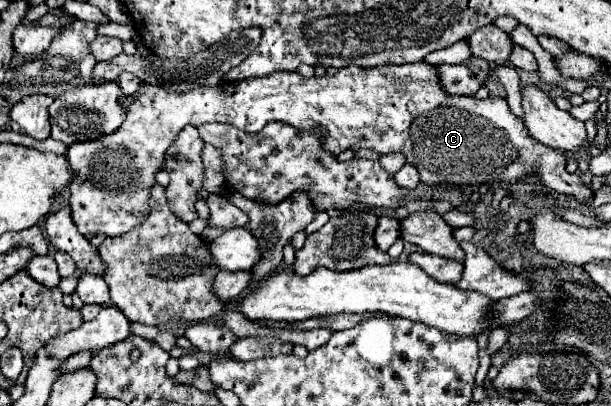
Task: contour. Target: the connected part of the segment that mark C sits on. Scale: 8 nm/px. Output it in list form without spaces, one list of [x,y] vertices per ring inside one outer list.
[[[426,62],[404,64],[404,66],[376,66],[376,68],[358,68],[348,66],[338,70],[336,76],[310,78],[304,80],[296,72],[274,72],[272,76],[238,80],[232,82],[232,94],[226,94],[222,84],[218,86],[194,86],[184,92],[168,92],[162,84],[140,82],[140,96],[122,96],[120,106],[126,110],[124,124],[106,136],[96,140],[76,142],[68,146],[68,162],[74,172],[70,182],[70,208],[72,220],[78,230],[86,234],[106,234],[120,236],[132,228],[140,228],[144,218],[150,212],[150,186],[156,184],[156,172],[162,168],[164,152],[174,142],[178,132],[186,126],[202,126],[208,122],[220,122],[236,126],[242,132],[254,134],[260,132],[268,122],[284,122],[300,130],[316,132],[318,126],[328,134],[324,136],[324,150],[338,156],[344,150],[360,150],[370,148],[378,154],[400,152],[406,156],[410,164],[420,172],[420,180],[426,186],[492,186],[496,182],[516,182],[528,176],[536,176],[548,190],[560,194],[572,194],[578,202],[592,200],[592,190],[582,184],[582,180],[570,172],[566,172],[566,152],[556,152],[556,148],[548,148],[546,144],[536,142],[524,122],[512,114],[508,102],[498,96],[488,96],[478,100],[474,96],[448,96],[440,88],[440,76],[436,76],[436,68]]]

